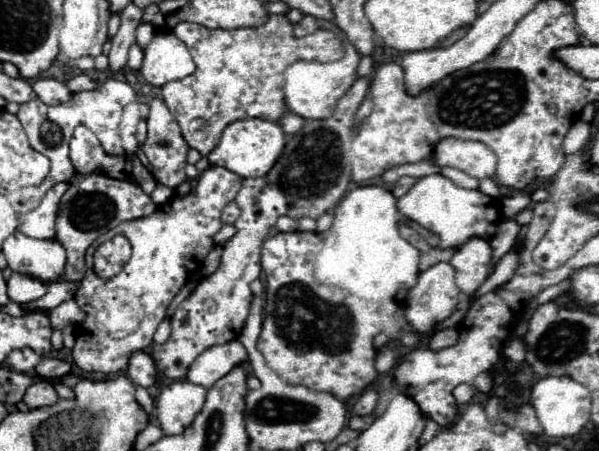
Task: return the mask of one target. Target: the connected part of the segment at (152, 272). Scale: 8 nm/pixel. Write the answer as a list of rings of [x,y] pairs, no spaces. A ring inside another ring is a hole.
[[[211,167],[207,169],[199,181],[193,193],[189,193],[187,197],[171,197],[167,203],[161,205],[161,209],[157,209],[153,215],[149,217],[141,217],[141,219],[133,219],[133,221],[125,221],[121,225],[110,229],[89,247],[86,252],[85,262],[87,270],[85,277],[81,281],[75,301],[77,305],[87,313],[87,321],[81,323],[79,333],[85,331],[95,331],[95,333],[81,333],[75,341],[73,347],[73,363],[87,373],[121,373],[127,367],[127,359],[129,359],[129,351],[135,349],[147,349],[153,341],[153,333],[157,329],[157,325],[167,316],[167,307],[173,301],[173,297],[181,291],[181,287],[189,281],[189,277],[201,267],[205,255],[211,251],[213,243],[213,235],[221,229],[221,211],[223,207],[235,199],[235,195],[241,189],[243,179],[223,167]],[[115,235],[125,235],[133,247],[133,255],[131,259],[125,263],[123,271],[113,277],[113,279],[103,279],[93,270],[94,253],[101,243],[113,238]]]

